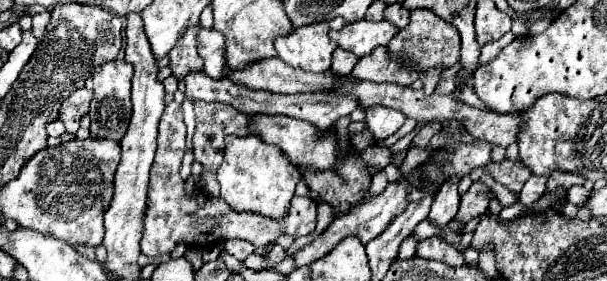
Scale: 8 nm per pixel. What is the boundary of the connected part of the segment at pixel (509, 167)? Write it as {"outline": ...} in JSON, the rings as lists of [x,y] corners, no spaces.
{"outline":[[[504,159],[500,163],[490,163],[486,169],[476,169],[472,171],[472,179],[478,181],[482,175],[490,175],[494,181],[506,185],[510,191],[514,191],[516,195],[520,193],[520,187],[530,179],[532,171],[522,163],[522,161],[514,161],[514,159]]]}

